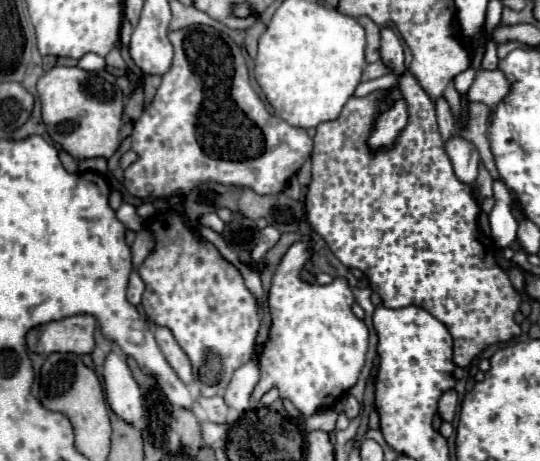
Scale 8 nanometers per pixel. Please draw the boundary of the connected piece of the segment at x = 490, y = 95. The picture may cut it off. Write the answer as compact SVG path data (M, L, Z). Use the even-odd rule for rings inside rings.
M480 68L476 72L474 84L470 88L470 100L474 98L476 102L484 102L490 108L494 108L504 100L508 90L510 90L510 82L506 80L506 76L500 70L490 72L490 70Z

